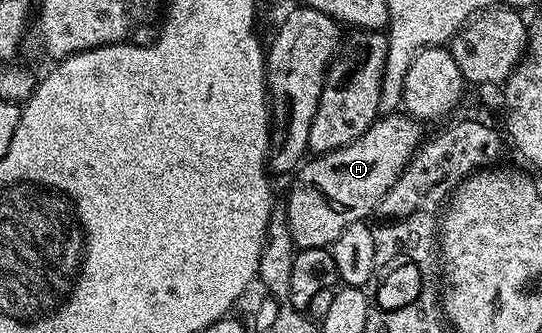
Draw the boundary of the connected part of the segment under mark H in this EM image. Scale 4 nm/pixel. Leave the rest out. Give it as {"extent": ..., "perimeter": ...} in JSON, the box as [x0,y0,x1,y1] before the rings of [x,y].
{"extent":[284,115,422,249],"perimeter":[[[382,115],[371,123],[364,135],[360,135],[352,143],[336,151],[311,156],[293,174],[294,182],[290,185],[290,194],[287,195],[284,204],[287,225],[295,246],[298,249],[325,249],[333,246],[335,239],[349,225],[357,221],[366,221],[373,214],[382,196],[396,183],[406,164],[412,160],[418,146],[422,144],[422,125],[421,120],[409,115]]]}

